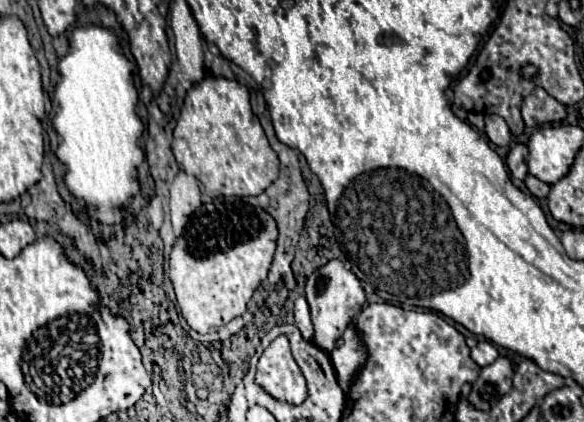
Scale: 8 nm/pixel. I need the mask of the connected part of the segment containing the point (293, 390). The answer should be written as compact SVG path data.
M285 335L275 337L259 357L255 383L259 383L271 397L289 405L299 405L307 399L305 377L291 355L289 339Z

